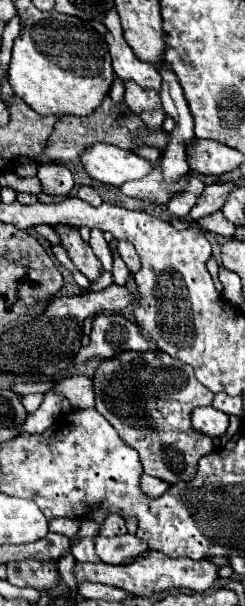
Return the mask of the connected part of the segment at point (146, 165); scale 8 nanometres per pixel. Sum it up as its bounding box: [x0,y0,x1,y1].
[82,143,152,187]

